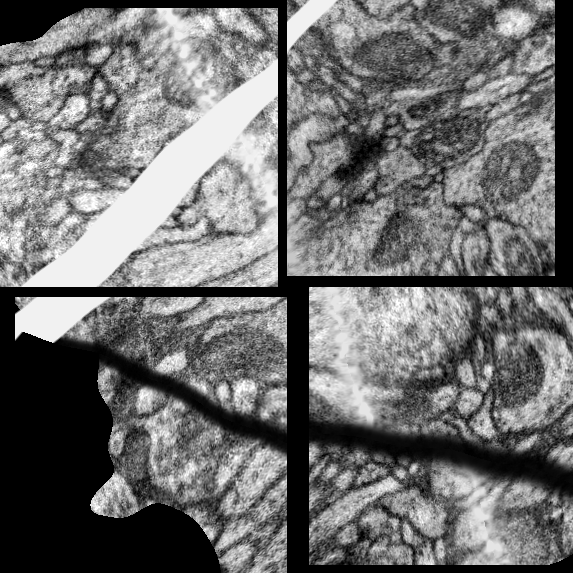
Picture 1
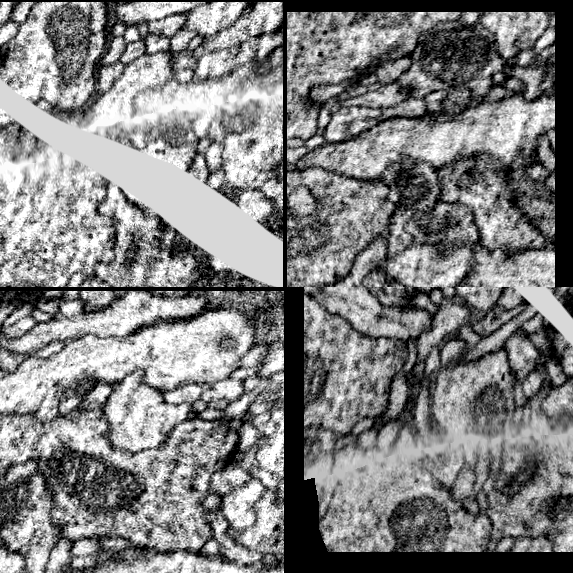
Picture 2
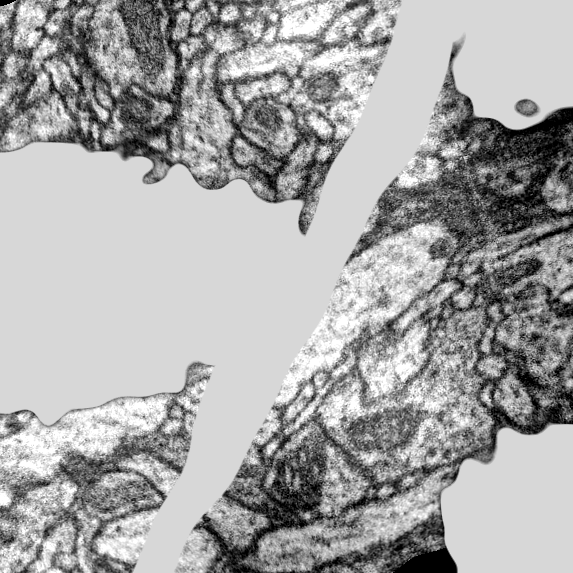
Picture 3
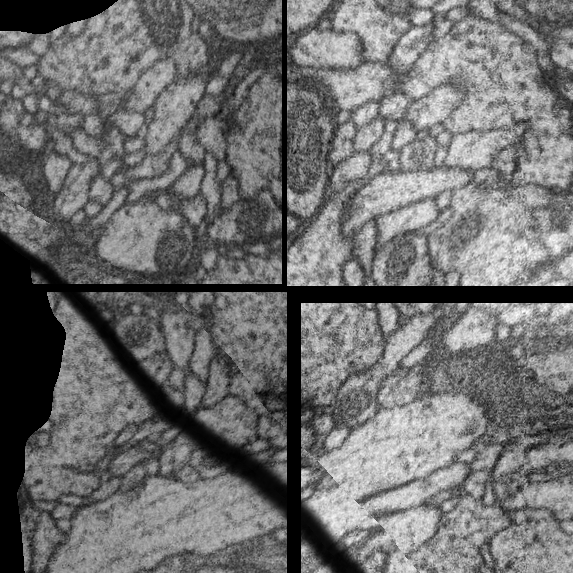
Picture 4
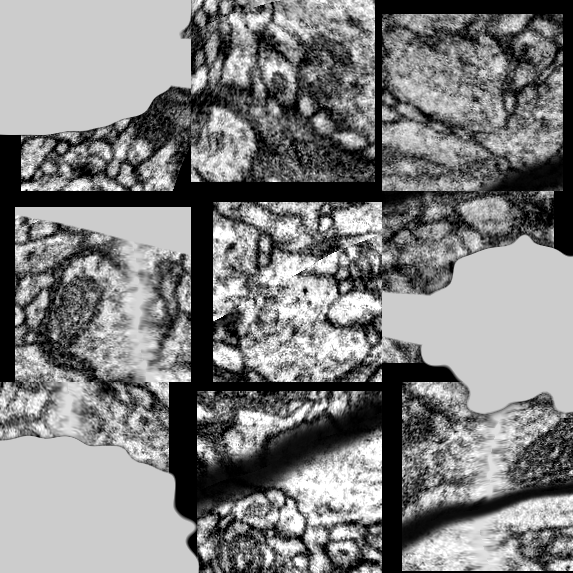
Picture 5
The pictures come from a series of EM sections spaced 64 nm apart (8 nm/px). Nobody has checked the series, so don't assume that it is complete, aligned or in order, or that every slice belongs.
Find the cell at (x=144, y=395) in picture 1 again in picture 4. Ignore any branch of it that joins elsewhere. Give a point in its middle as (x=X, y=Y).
(x=555, y=240)

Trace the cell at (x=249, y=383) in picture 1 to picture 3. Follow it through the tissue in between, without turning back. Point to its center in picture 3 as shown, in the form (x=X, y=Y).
(x=290, y=182)

